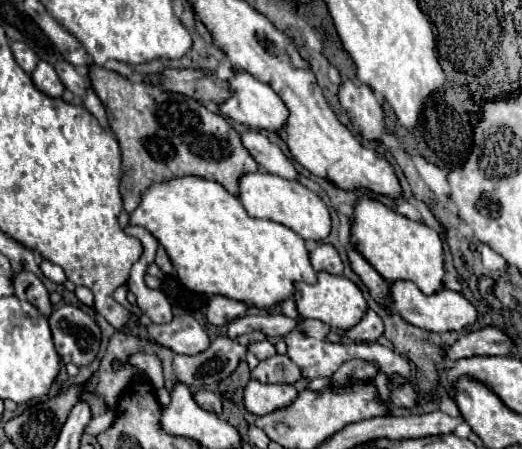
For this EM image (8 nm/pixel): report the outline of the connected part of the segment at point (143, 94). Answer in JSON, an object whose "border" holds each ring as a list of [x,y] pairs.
{"border":[[[88,65],[88,73],[94,93],[106,105],[110,131],[122,151],[120,195],[128,213],[138,207],[142,191],[152,183],[198,175],[212,179],[228,193],[238,195],[238,179],[258,169],[252,155],[248,155],[240,143],[240,135],[222,115],[208,111],[196,99],[164,91],[156,85],[146,85],[144,81],[132,81],[96,65]]]}

